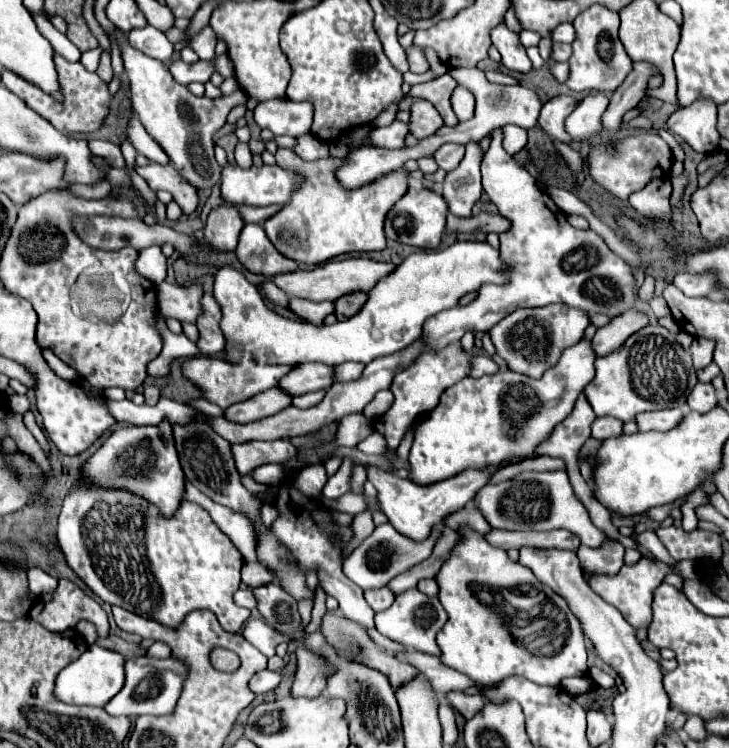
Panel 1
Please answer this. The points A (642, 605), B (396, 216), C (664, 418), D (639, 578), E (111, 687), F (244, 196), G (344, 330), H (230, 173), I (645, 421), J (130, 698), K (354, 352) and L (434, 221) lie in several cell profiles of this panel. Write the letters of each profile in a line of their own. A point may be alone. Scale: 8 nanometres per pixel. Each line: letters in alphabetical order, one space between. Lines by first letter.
A D
B L
C I
E
F H
G K
J

